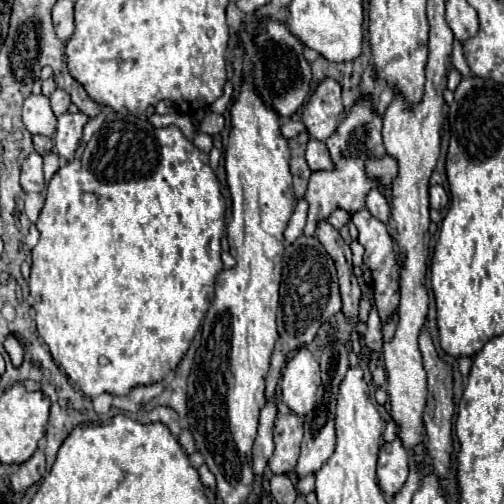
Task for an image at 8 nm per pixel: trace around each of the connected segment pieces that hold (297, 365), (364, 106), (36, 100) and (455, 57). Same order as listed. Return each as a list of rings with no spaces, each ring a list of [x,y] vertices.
[[[300,348],[286,364],[286,370],[282,374],[282,402],[296,414],[304,416],[312,410],[312,406],[316,404],[316,390],[320,386],[320,368],[316,358],[312,356],[310,350]]]
[[[360,96],[348,110],[348,116],[340,122],[336,132],[326,140],[326,146],[330,150],[330,158],[334,166],[330,170],[318,170],[312,172],[306,188],[306,200],[310,204],[308,210],[308,222],[304,226],[304,236],[314,236],[316,222],[320,218],[328,218],[337,208],[347,208],[349,213],[354,213],[365,206],[368,190],[378,186],[378,180],[366,176],[364,164],[372,158],[382,158],[386,154],[382,144],[382,116],[374,108],[372,96]]]
[[[32,94],[26,98],[22,108],[22,120],[32,134],[42,134],[48,138],[54,138],[56,134],[56,116],[44,94]]]
[[[454,40],[454,52],[452,52],[452,64],[456,70],[460,70],[462,76],[468,76],[470,70],[468,70],[468,64],[464,60],[464,54],[462,54],[462,42],[460,40]]]

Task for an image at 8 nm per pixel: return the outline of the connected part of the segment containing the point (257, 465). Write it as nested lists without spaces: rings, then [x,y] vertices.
[[[272,400],[260,412],[258,436],[256,436],[254,448],[252,448],[252,472],[254,472],[254,476],[260,476],[264,472],[264,468],[267,467],[268,460],[273,454],[274,418],[276,418],[276,404]]]

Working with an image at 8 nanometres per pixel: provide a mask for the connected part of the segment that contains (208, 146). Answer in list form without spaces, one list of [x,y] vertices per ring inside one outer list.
[[[196,132],[193,139],[193,144],[203,152],[209,153],[213,148],[213,139],[208,134],[203,134],[202,132]]]

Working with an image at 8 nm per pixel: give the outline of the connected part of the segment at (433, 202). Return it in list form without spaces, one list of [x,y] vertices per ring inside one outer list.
[[[430,186],[430,206],[434,210],[442,210],[444,206],[448,206],[448,194],[442,186]]]

